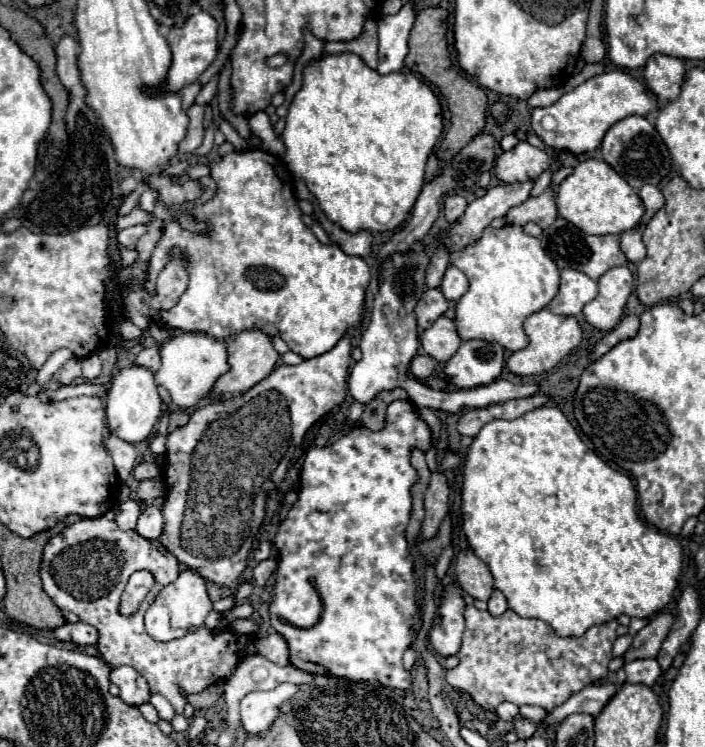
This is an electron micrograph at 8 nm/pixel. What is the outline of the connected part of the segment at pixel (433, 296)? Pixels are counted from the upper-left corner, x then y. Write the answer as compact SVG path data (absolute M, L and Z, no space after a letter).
M426 290L426 294L422 296L422 300L416 306L416 320L420 328L430 328L436 318L444 316L448 310L448 300L444 298L444 294L440 290Z

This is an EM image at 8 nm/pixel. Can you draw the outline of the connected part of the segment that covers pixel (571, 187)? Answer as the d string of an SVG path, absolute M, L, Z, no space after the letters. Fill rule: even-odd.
M588 158L578 162L574 172L560 184L556 194L560 216L592 236L622 234L632 230L644 216L644 206L634 188L604 160Z

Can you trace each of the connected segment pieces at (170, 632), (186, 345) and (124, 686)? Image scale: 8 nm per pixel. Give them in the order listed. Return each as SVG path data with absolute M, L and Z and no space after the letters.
M184 568L172 584L162 588L162 592L156 596L156 600L146 610L146 614L144 614L146 632L154 640L162 640L162 642L180 638L180 636L188 634L190 630L202 626L210 610L212 610L212 600L208 598L206 580L196 570Z
M180 332L162 346L162 366L156 372L156 382L170 392L170 398L176 408L190 410L196 408L200 400L210 396L218 378L230 372L228 352L224 342L206 336L202 332Z
M120 666L110 672L110 682L120 686L120 698L130 706L142 706L150 702L148 682L130 666Z

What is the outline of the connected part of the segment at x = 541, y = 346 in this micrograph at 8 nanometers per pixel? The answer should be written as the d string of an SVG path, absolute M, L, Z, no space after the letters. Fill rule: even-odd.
M548 308L534 312L524 322L524 330L530 338L530 344L524 350L514 352L506 362L508 368L518 376L532 376L532 374L550 372L560 360L564 360L582 342L582 334L584 334L580 322L574 316L558 316L558 314L550 312Z

